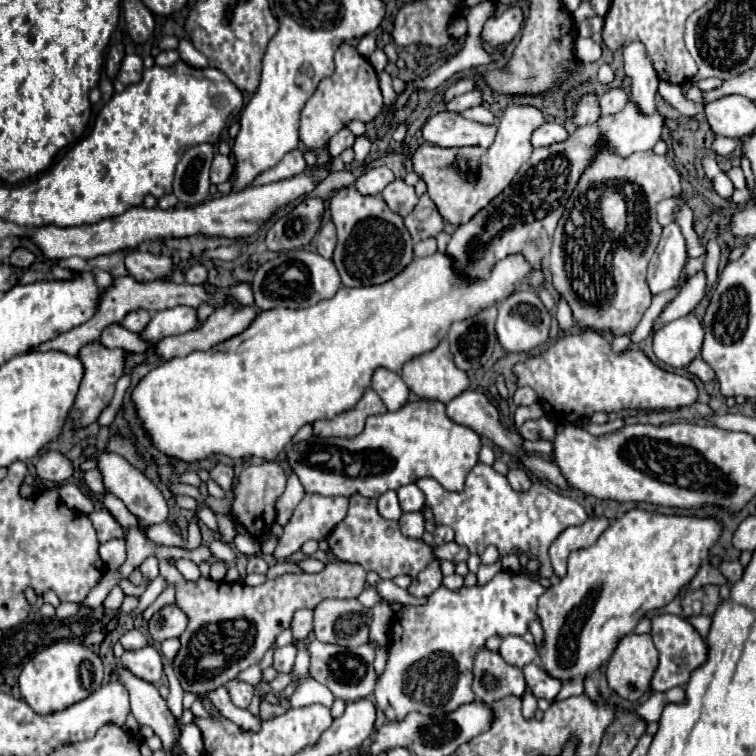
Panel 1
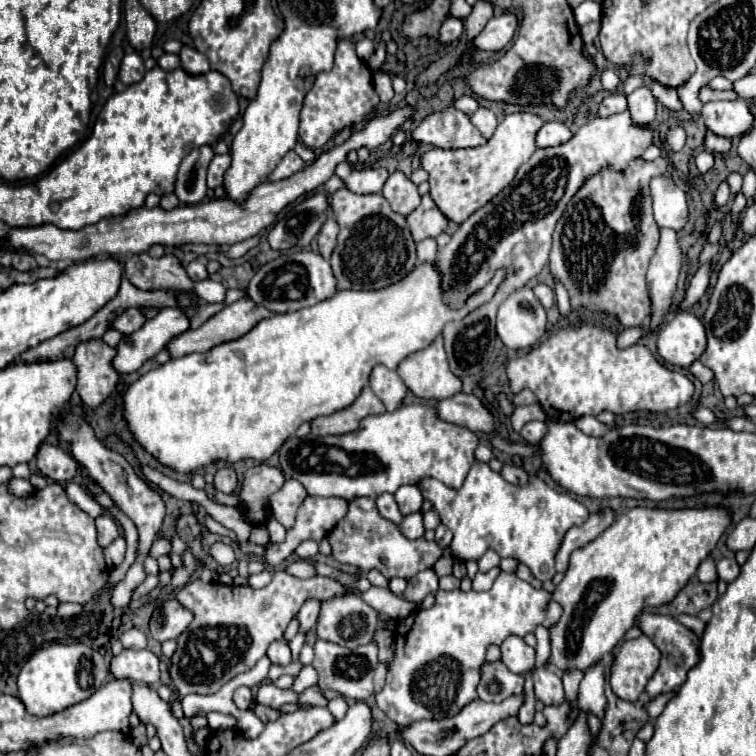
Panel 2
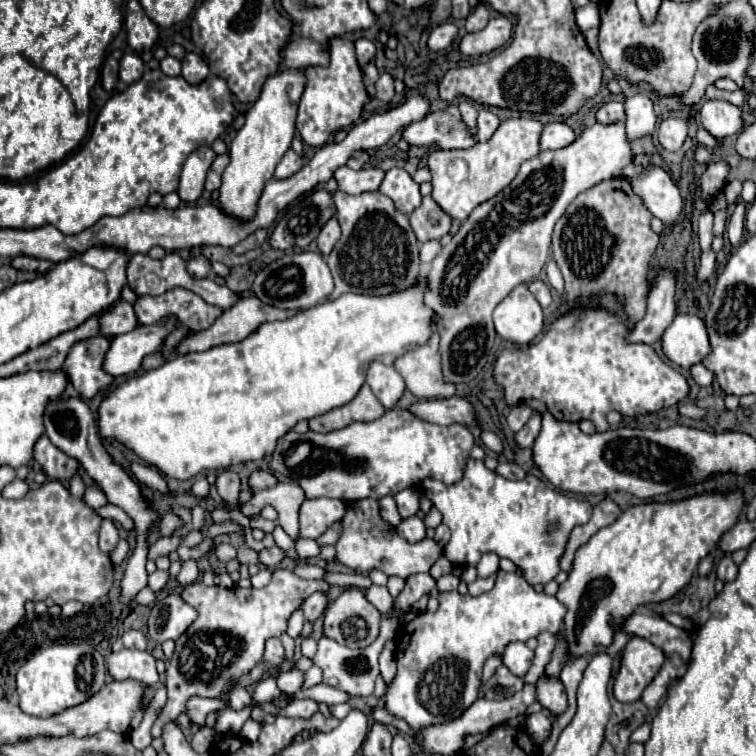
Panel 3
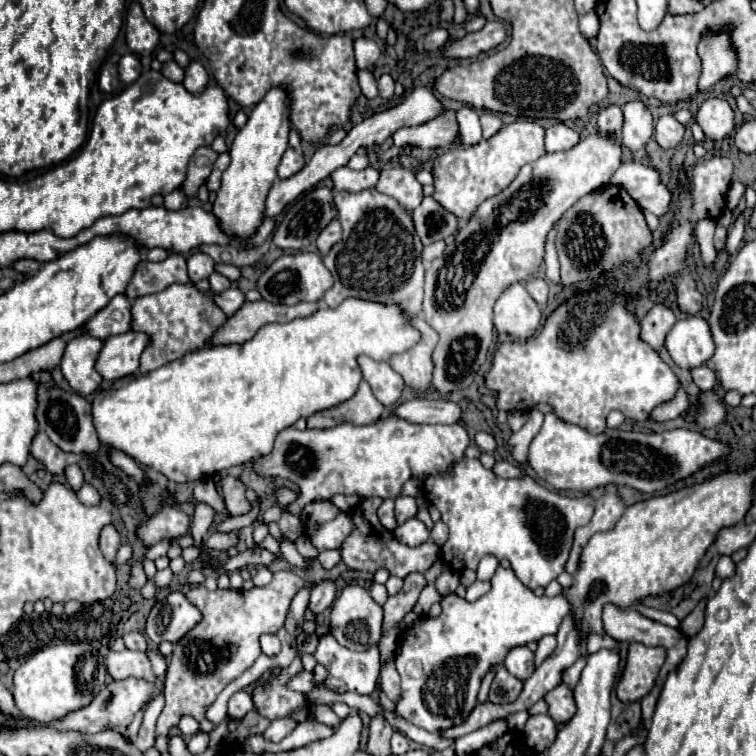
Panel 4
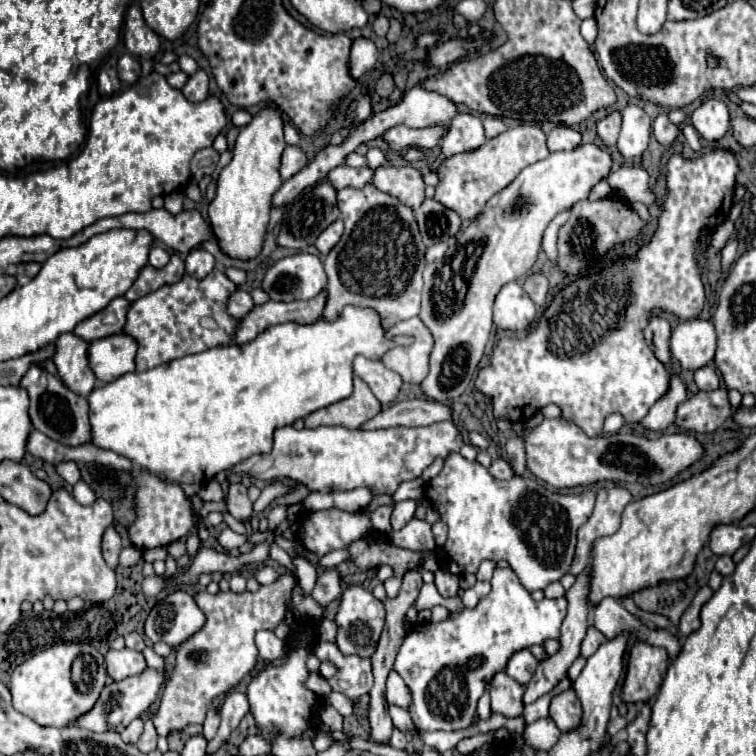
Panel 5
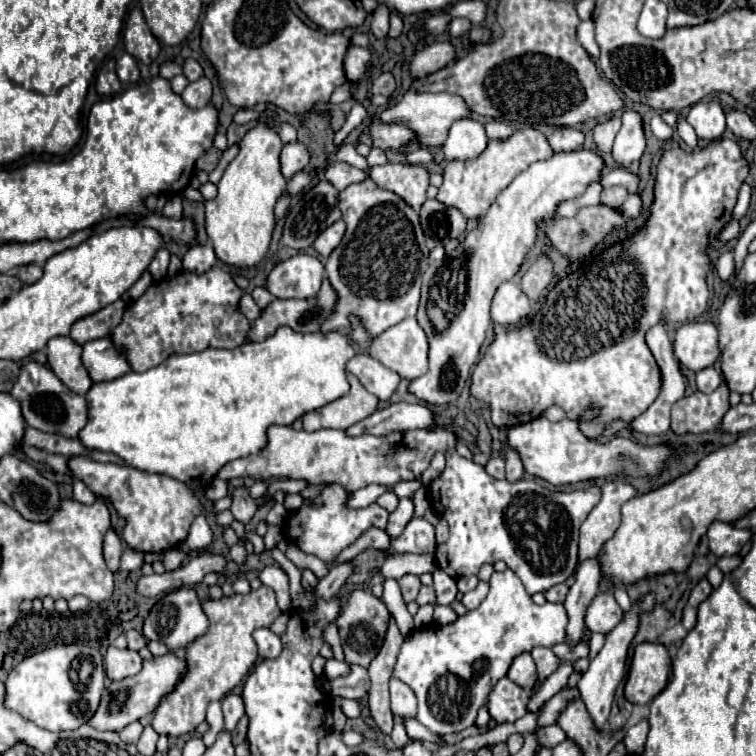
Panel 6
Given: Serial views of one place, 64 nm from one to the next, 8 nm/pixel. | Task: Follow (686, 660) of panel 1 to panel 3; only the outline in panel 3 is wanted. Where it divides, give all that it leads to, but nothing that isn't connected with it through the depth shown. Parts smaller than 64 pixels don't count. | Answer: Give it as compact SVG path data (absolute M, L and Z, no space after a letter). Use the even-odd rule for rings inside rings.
M634 612L630 614L622 626L620 626L620 632L626 632L630 636L638 636L638 638L644 638L648 640L650 644L658 646L664 654L666 654L666 662L662 664L660 672L656 674L656 678L652 680L652 684L644 690L642 694L642 702L646 704L646 708L650 710L650 714L654 714L658 710L658 704L662 702L662 696L666 696L666 688L670 686L670 680L676 680L678 676L682 676L682 672L686 672L686 660L690 660L690 648L692 648L692 636L688 630L684 628L678 628L678 626L672 626L670 622L666 622L664 618L660 616L652 616L652 614L646 614L646 612Z

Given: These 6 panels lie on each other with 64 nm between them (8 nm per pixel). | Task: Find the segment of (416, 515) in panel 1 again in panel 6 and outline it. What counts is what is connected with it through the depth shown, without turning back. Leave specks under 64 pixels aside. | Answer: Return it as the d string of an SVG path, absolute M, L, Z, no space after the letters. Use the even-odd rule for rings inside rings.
M412 518L404 528L402 536L396 538L390 546L394 552L414 552L414 554L432 554L436 548L434 526L424 518Z

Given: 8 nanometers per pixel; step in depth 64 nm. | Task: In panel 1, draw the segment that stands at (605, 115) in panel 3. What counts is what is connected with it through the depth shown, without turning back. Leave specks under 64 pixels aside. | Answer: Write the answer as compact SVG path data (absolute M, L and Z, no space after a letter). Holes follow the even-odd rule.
M610 88L600 98L600 112L602 114L614 114L620 112L628 104L628 94L622 88Z

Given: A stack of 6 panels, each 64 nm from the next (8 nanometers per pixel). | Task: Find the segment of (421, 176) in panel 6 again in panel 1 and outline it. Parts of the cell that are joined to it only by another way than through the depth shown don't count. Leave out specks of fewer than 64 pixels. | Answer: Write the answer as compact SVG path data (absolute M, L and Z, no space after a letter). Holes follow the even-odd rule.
M396 178L382 190L382 198L386 200L388 208L400 216L408 216L414 206L418 204L418 196L414 192L414 186L408 186L402 178Z

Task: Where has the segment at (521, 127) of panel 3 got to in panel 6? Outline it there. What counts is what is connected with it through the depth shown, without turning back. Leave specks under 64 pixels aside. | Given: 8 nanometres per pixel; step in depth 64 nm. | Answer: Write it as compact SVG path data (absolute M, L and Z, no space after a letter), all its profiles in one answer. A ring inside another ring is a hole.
M534 128L516 130L508 140L490 140L486 150L476 160L452 160L444 168L444 182L438 190L438 200L446 206L458 208L466 218L482 218L496 196L532 162L552 158L554 150L550 148L546 136Z

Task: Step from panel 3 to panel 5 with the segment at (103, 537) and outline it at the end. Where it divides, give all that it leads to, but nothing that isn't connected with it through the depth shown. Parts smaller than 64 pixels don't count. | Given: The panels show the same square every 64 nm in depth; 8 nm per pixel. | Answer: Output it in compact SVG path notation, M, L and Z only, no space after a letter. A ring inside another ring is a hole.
M110 526L110 528L104 532L104 538L102 538L102 554L104 554L106 564L108 564L112 570L118 566L120 550L122 550L120 536L118 536L118 532Z

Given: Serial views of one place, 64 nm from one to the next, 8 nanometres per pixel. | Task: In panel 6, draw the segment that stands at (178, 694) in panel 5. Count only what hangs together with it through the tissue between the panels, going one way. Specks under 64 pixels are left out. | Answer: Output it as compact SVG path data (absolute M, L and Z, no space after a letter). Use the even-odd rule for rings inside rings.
M260 586L246 596L236 594L232 598L224 596L222 600L202 602L202 608L210 620L210 628L204 636L200 636L186 648L184 660L188 662L188 672L178 688L160 702L152 718L152 728L164 736L168 734L178 738L182 734L190 734L200 722L204 722L208 704L214 700L222 700L234 686L242 682L242 678L254 666L258 652L252 632L256 628L270 626L280 614L276 594L268 586Z

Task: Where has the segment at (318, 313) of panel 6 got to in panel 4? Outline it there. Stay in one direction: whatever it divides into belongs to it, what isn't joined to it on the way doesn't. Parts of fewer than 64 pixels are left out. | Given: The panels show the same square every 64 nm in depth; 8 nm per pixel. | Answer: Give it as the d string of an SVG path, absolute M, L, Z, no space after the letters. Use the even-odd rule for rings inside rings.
M266 300L246 302L234 316L228 318L224 328L220 328L212 344L244 344L254 334L270 322L290 322L294 318L312 316L320 308L320 302L298 302L294 306L270 304Z

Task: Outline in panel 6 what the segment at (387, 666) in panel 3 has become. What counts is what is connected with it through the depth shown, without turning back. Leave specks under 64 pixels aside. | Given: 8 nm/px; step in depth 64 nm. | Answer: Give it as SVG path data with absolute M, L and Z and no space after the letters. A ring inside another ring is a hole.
M390 680L390 702L392 714L396 718L414 718L416 716L416 696L400 680Z

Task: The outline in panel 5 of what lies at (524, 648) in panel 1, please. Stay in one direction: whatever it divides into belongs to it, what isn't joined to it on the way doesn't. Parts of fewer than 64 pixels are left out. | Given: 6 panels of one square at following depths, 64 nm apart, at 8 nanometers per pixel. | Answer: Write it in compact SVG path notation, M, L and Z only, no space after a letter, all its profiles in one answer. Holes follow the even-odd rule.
M520 650L510 658L510 662L506 666L506 674L510 678L514 678L516 682L520 682L522 686L526 686L530 682L530 678L534 676L536 666L538 666L538 660L532 656L532 652Z

